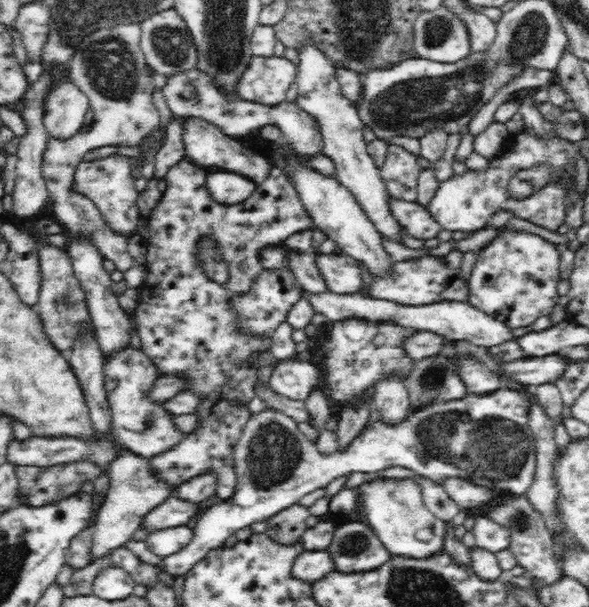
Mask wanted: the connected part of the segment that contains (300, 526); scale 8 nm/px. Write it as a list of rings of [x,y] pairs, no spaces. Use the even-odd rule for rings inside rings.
[[[294,502],[275,511],[271,518],[265,520],[267,523],[266,534],[278,542],[293,544],[308,530],[305,521],[309,516],[310,512],[305,504]]]

